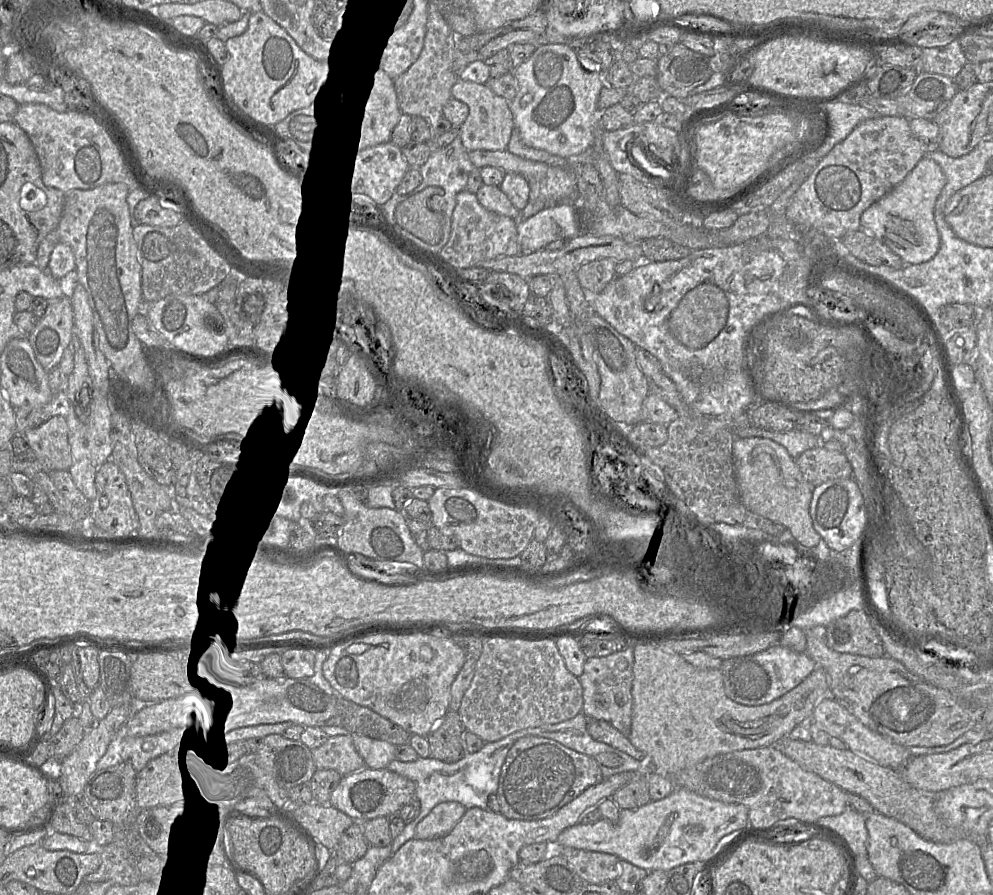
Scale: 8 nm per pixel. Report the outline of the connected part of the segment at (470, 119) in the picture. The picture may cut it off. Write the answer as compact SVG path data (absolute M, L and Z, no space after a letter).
M461 79L452 86L451 96L469 108L466 120L458 128L458 136L468 151L507 149L514 130L510 101L494 93L486 84Z

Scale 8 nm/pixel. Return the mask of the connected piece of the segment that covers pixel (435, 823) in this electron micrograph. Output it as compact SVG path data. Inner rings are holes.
M449 801L437 804L416 827L415 838L429 840L448 834L466 812L459 802Z

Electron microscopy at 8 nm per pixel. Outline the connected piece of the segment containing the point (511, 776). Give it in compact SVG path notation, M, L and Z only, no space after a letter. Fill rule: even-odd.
M524 736L514 742L501 768L496 791L500 813L509 819L525 821L548 818L603 779L594 757L552 739Z

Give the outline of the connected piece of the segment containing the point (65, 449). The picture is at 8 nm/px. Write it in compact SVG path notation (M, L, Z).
M56 414L23 436L48 471L66 470L72 465L66 418Z

